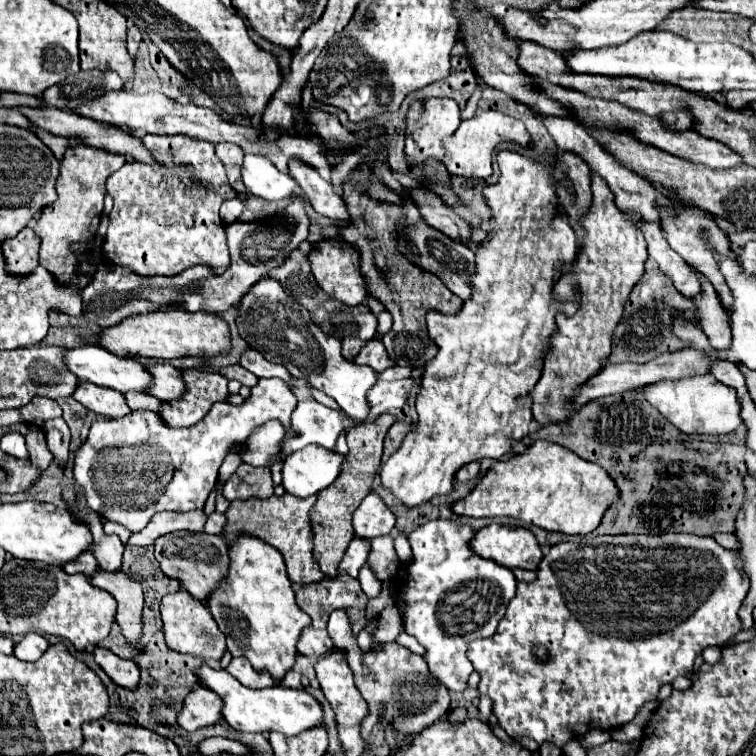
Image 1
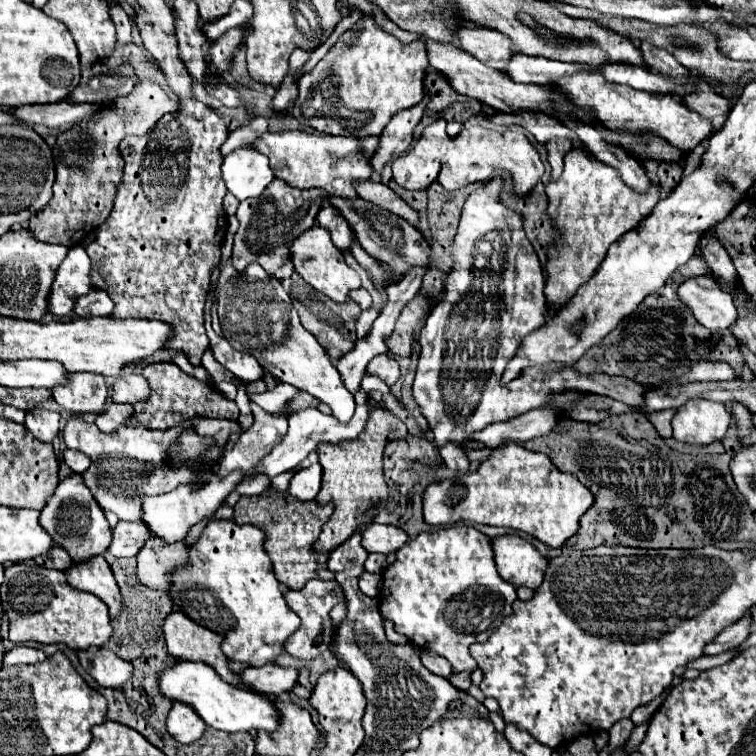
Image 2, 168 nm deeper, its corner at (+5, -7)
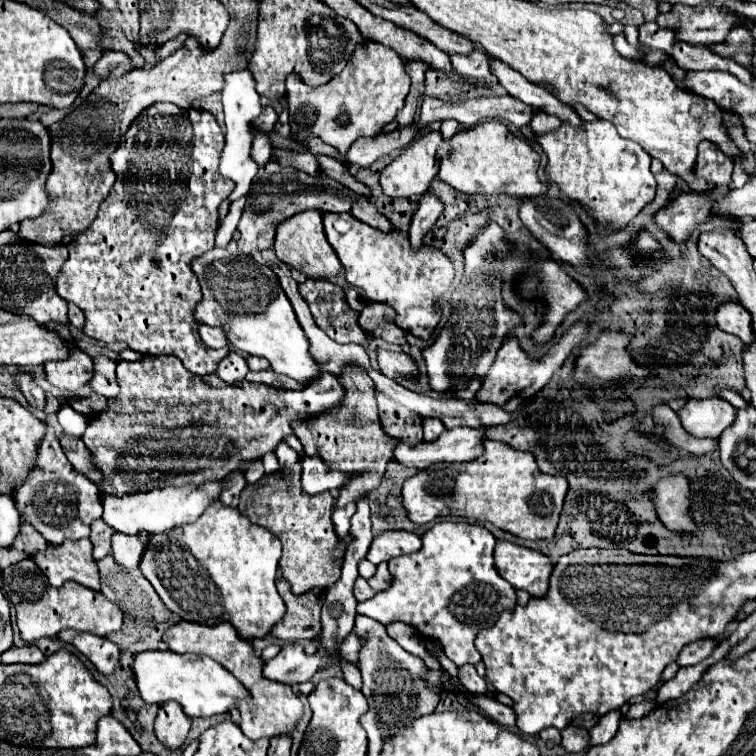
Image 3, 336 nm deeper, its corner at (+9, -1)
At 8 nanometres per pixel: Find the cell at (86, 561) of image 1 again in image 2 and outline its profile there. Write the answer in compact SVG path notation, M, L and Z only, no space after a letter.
M57 545L49 551L49 555L41 557L41 559L39 559L39 563L41 563L41 565L43 565L43 563L49 563L49 567L59 569L59 571L67 571L67 569L73 565L73 561L71 561L69 553L67 553L65 549L57 547Z

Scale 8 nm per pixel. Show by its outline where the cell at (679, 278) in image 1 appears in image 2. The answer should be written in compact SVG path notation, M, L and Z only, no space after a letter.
M707 275L685 279L677 287L677 297L691 309L695 319L711 331L727 329L737 317L731 295L721 291Z

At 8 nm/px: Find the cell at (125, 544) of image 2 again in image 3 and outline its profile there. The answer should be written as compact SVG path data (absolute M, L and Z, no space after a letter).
M97 519L95 523L91 523L91 543L93 543L93 555L95 561L103 559L105 555L111 553L111 535L115 533L115 529L111 529L103 519Z

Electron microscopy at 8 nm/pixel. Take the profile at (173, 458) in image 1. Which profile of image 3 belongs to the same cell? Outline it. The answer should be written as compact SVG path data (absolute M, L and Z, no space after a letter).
M63 405L57 411L57 419L61 423L61 429L67 431L67 433L71 433L71 435L75 435L75 437L83 435L83 431L87 427L87 415L73 411L69 405Z

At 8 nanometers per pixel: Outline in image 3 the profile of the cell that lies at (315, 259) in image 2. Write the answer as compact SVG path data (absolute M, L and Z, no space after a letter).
M307 209L303 213L297 213L297 215L285 219L277 227L277 235L275 235L275 255L277 255L277 259L299 269L301 273L305 273L311 279L327 279L327 277L341 273L341 269L343 269L333 247L329 245L329 241L325 237L321 217L323 217L323 211Z

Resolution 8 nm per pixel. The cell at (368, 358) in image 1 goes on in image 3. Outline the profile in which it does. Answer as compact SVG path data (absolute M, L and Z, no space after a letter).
M379 349L379 369L389 379L399 379L399 377L417 379L419 377L419 367L411 359L411 355L393 353L385 349Z

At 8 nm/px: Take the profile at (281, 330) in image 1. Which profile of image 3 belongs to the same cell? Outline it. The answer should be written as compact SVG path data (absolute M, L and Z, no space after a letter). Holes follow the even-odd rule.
M213 247L193 263L193 269L203 291L199 307L195 307L195 319L199 319L199 323L223 329L227 341L237 353L243 351L269 359L275 373L289 375L297 381L319 377L319 367L307 353L309 341L285 291L267 265L259 263L251 255L231 255L227 249L217 251L217 247ZM243 309L259 311L243 313Z

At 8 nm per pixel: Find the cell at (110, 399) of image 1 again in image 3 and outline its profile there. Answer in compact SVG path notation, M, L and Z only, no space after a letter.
M69 345L69 357L63 361L49 361L43 365L49 383L59 389L75 391L89 383L93 375L93 363L87 353Z

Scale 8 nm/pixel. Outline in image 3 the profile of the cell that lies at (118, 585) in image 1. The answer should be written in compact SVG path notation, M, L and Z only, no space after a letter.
M89 539L67 541L59 547L47 543L47 547L31 555L31 559L47 575L51 587L61 587L71 579L85 587L91 587L93 591L99 591L99 571L91 551L93 545Z

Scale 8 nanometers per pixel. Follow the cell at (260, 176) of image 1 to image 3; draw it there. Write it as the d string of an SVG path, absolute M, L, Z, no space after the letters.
M243 69L243 71L233 71L227 75L225 79L225 85L223 85L223 91L221 91L221 101L223 101L223 111L225 111L225 127L227 127L227 141L225 141L225 149L223 149L223 155L221 155L221 165L219 165L219 171L221 175L229 177L231 181L235 181L235 191L229 195L228 200L230 204L243 197L249 187L251 187L251 181L253 177L257 175L257 163L249 157L249 151L251 151L251 133L249 133L249 123L259 117L261 113L261 103L259 103L259 93L255 91L255 79L251 75L249 69Z

